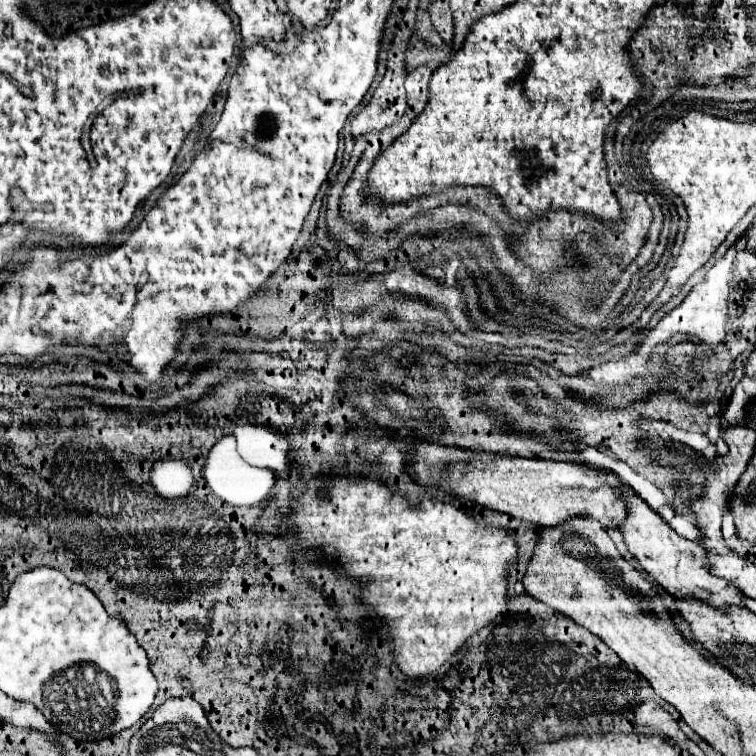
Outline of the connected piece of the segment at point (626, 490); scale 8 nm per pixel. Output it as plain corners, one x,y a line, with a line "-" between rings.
626,484
620,486
622,500
626,504
626,520
618,526
620,534
624,536
624,542
632,554
632,558
648,572
656,584
666,590
668,594
676,596
696,596
702,600
708,600
714,608
720,610
720,606
740,606
742,608
742,592
728,582
712,576
706,568
704,550
690,540
680,538
654,510
648,508
648,504

